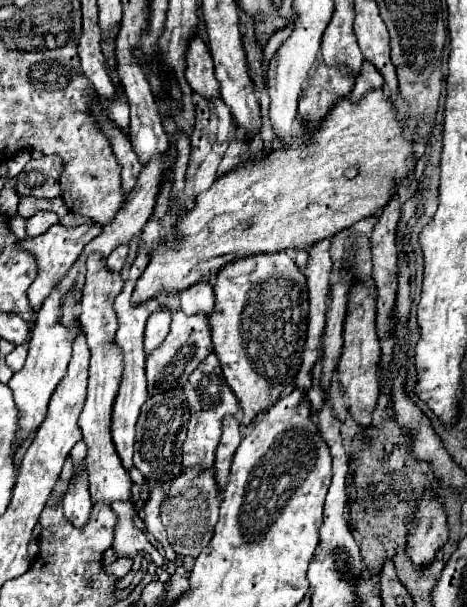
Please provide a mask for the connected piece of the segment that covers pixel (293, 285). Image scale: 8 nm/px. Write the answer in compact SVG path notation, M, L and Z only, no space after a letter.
M288 253L252 255L228 263L216 277L214 293L216 307L208 319L212 327L214 353L220 359L228 387L240 403L242 425L250 425L282 397L286 387L294 387L294 373L298 373L298 365L302 365L302 349L306 343L306 277Z

